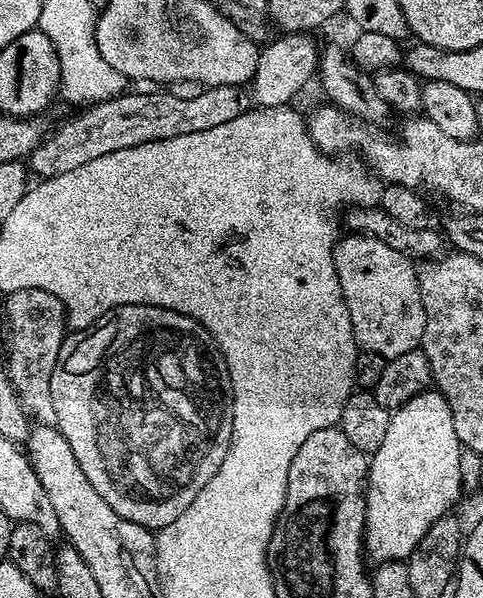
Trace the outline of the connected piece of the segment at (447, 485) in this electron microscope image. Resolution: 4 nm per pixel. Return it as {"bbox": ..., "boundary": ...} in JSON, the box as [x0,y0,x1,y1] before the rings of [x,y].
{"bbox":[364,390,462,565],"boundary":[[[427,390],[416,398],[404,402],[404,406],[393,409],[390,425],[384,433],[384,442],[368,460],[368,479],[364,485],[366,493],[366,535],[364,552],[374,559],[375,565],[386,560],[405,561],[416,550],[420,538],[428,534],[432,522],[447,515],[450,508],[462,496],[462,443],[456,438],[456,426],[452,426],[452,410],[442,393]]]}

